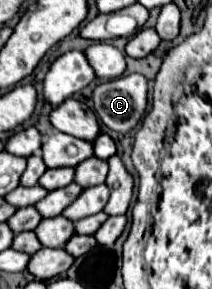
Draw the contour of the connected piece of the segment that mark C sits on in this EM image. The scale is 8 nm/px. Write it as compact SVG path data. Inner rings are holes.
M133 73L99 85L93 91L93 109L113 131L131 131L147 111L147 79Z

